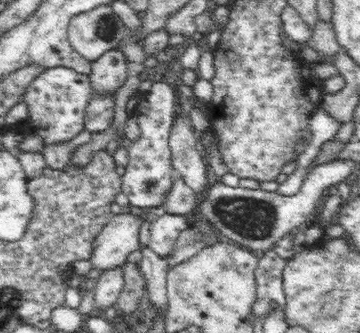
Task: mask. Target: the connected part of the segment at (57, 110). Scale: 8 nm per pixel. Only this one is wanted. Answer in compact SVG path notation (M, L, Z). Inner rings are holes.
M65 66L45 69L45 72L43 72L41 76L38 76L29 84L22 98L22 101L29 106L29 119L27 120L29 126L31 126L33 130L37 130L37 132L29 132L28 134L38 134L42 136L46 144L71 140L73 136L77 136L77 134L84 129L86 108L92 96L92 86L89 75L77 73L76 70L68 69Z

